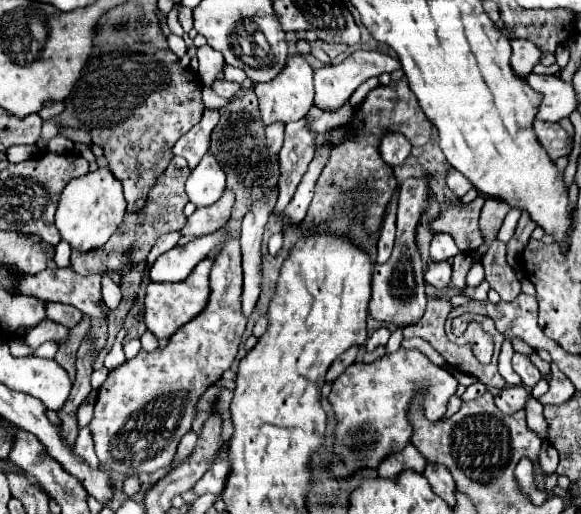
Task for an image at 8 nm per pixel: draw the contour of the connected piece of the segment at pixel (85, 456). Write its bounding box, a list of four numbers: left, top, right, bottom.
[73,427,101,469]

